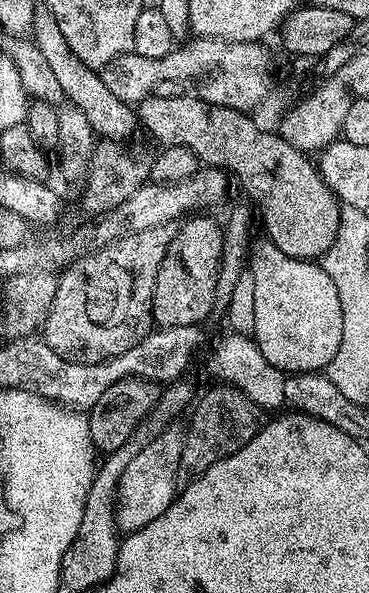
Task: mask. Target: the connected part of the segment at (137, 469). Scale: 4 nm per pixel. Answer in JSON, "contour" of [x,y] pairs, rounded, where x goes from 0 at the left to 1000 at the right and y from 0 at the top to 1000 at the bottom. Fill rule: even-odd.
{"contour":[[[434,727],[393,757],[374,761],[374,767],[363,767],[363,774],[352,774],[352,788],[341,788],[341,794],[331,794],[320,820],[322,830],[331,833],[320,858],[331,867],[331,892],[339,901],[396,889],[396,882],[428,875],[428,868],[439,868],[450,862],[450,855],[466,852],[466,843],[477,840],[482,830],[477,809],[485,808],[488,798],[493,799],[491,767],[491,732]]]}

